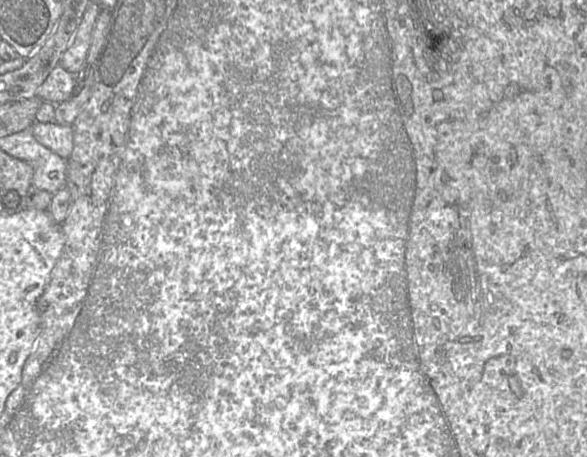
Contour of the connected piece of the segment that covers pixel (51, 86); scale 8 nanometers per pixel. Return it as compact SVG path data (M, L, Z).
M57 65L36 92L44 102L60 104L72 95L76 84L76 75Z

